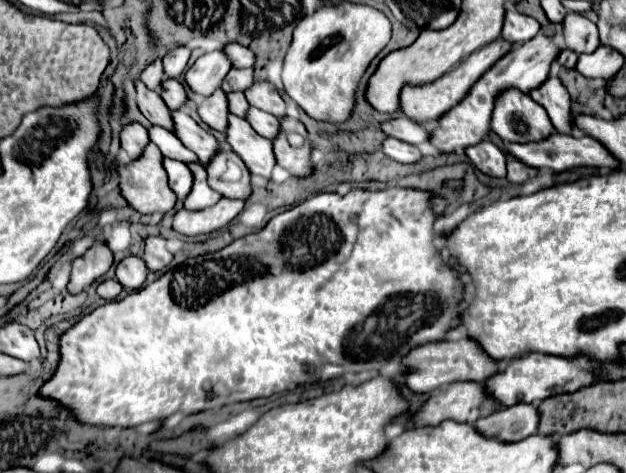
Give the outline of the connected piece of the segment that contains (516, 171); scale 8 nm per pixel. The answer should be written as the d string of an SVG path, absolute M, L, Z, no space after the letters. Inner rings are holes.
M506 156L506 158L508 158L508 176L506 176L508 182L522 184L522 182L526 182L526 180L530 180L530 178L534 178L538 174L536 168L528 168L528 166L524 166L522 162L518 162L512 156Z

